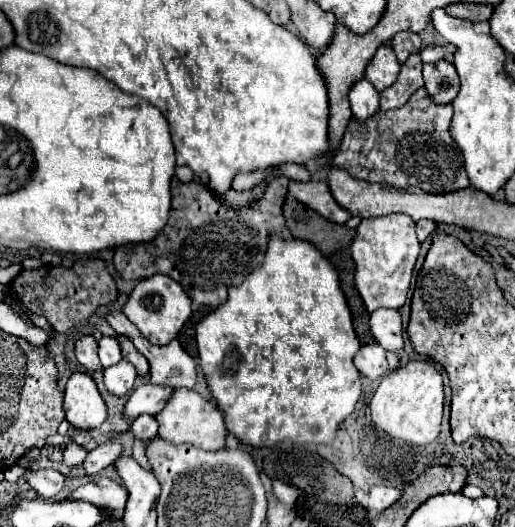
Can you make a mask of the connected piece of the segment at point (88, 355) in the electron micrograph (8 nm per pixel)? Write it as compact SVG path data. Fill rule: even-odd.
M83 335L77 343L75 343L75 355L77 355L77 361L89 369L89 371L99 371L103 369L101 367L101 361L97 357L97 341L91 337L91 335Z

